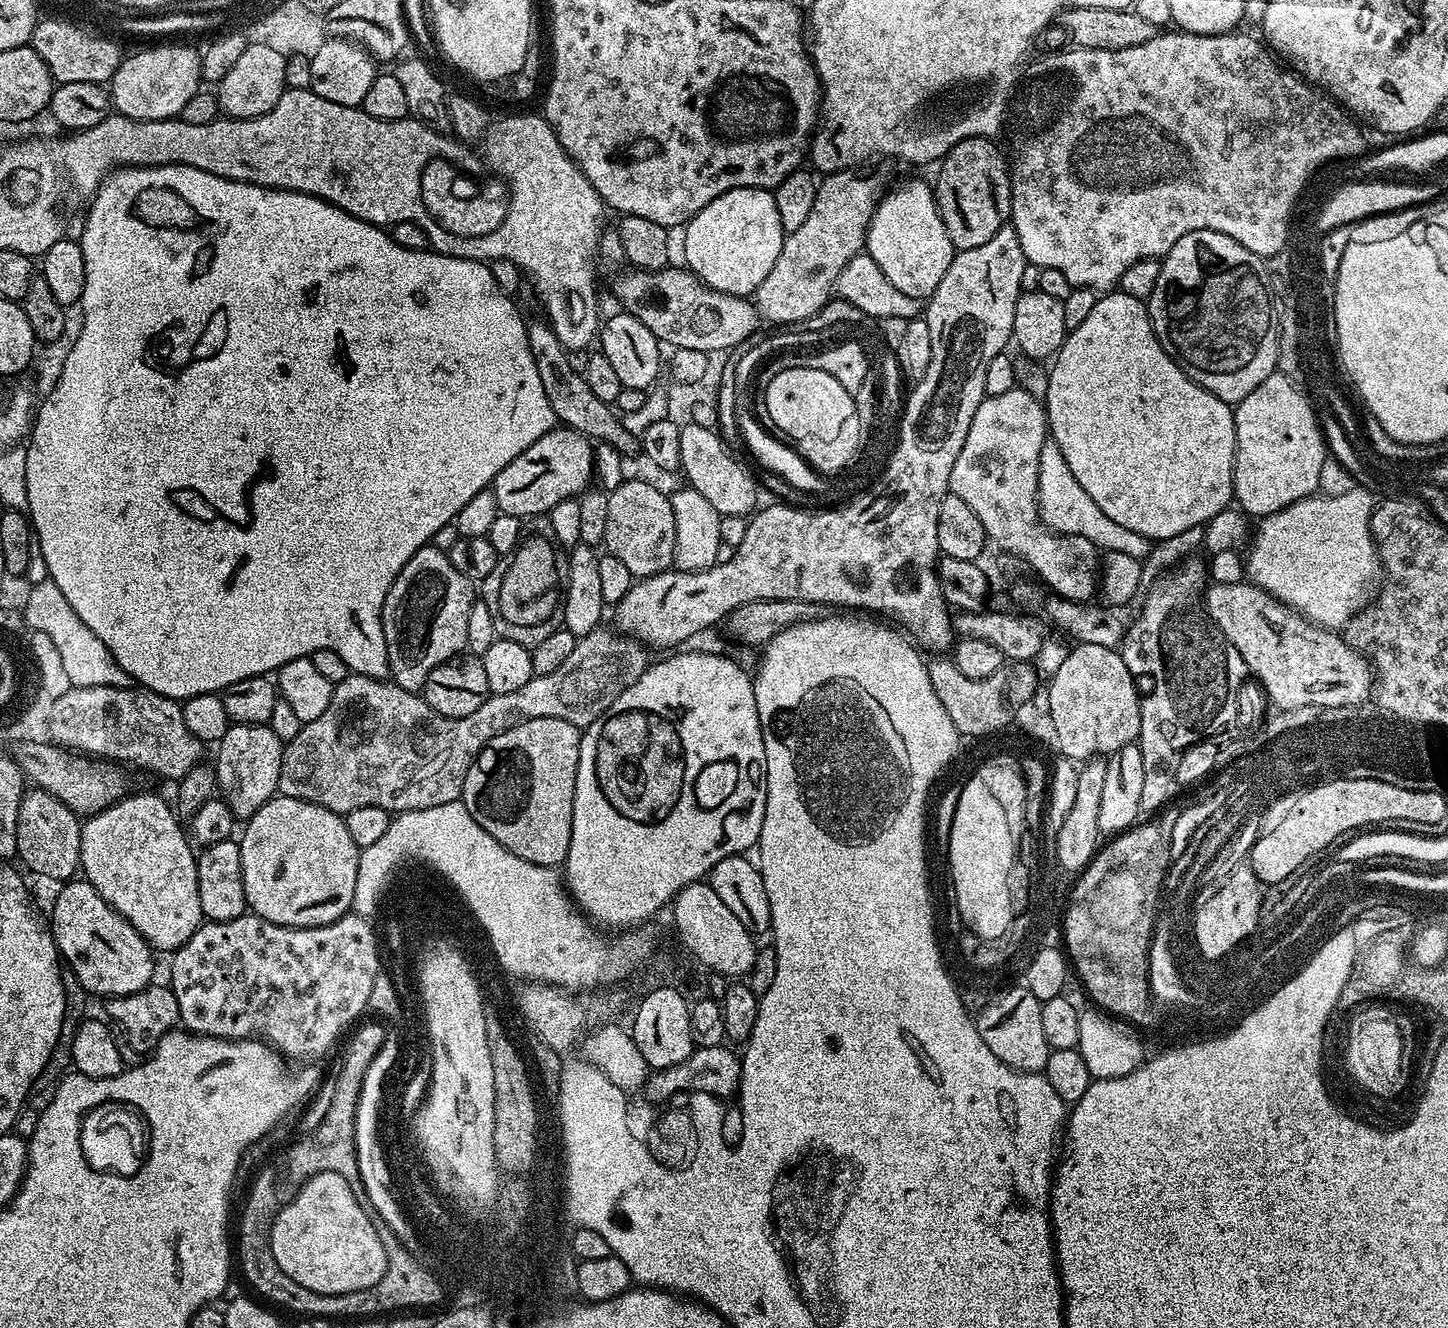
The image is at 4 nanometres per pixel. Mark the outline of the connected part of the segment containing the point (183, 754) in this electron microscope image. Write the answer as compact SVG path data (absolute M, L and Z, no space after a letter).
M86 686L72 688L62 698L51 701L52 713L48 716L48 732L53 741L65 750L77 750L92 758L103 758L121 765L137 764L156 776L165 776L171 782L177 782L195 764L201 763L200 756L206 751L205 745L186 727L186 718L182 718L182 707L177 701L166 698L157 692L149 692L139 686L119 688L118 686Z

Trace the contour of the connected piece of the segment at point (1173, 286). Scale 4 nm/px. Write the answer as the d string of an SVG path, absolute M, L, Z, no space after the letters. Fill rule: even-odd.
M1194 230L1190 234L1182 234L1178 242L1160 260L1160 273L1158 274L1158 286L1154 286L1154 294L1146 301L1148 306L1148 317L1152 319L1152 329L1158 338L1158 342L1170 354L1170 358L1184 371L1198 386L1202 386L1210 394L1222 398L1222 402L1230 405L1237 405L1254 386L1262 386L1270 373L1277 371L1276 365L1276 347L1277 336L1276 329L1273 327L1273 317L1271 310L1271 298L1268 296L1267 286L1264 281L1264 260L1258 254L1246 250L1242 242L1234 242L1226 234L1218 234L1218 230Z

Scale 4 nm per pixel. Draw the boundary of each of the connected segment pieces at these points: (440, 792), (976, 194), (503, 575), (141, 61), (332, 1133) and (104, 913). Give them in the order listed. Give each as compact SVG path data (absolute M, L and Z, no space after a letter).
M601 626L579 637L573 653L558 670L533 676L526 686L511 694L489 694L474 714L466 714L462 718L438 714L427 704L423 695L399 688L395 682L350 674L333 687L330 706L326 706L326 711L309 724L301 724L298 738L285 743L279 795L305 800L341 814L362 806L382 806L382 810L399 814L426 810L430 806L442 806L451 800L461 799L470 766L495 736L534 718L562 718L583 730L620 697L622 690L634 686L634 682L642 678L650 663L649 649L631 636L609 628Z
M975 136L958 142L939 161L940 173L934 179L936 205L940 211L942 222L946 226L946 234L950 234L950 242L956 250L974 250L974 246L982 246L998 234L998 230L1009 223L1012 214L1012 174L1009 161L1004 161L995 139L986 136Z
M547 515L530 516L523 521L519 542L482 581L482 603L490 610L490 618L494 618L494 630L499 639L534 649L562 628L565 587L566 552L554 534L554 526L550 526Z
M164 42L161 48L144 48L133 56L125 55L121 59L118 70L110 81L110 104L119 115L135 120L171 120L179 117L191 96L201 91L201 53L184 44L168 43L172 42Z
M363 1024L351 1033L352 1037L347 1037L348 1045L340 1056L340 1065L335 1065L336 1096L332 1096L332 1108L328 1108L328 1120L324 1120L324 1128L320 1128L320 1132L316 1132L312 1140L304 1140L304 1144L300 1144L296 1152L292 1152L292 1164L304 1164L304 1168L296 1168L300 1176L304 1176L304 1172L342 1174L342 1178L350 1182L354 1194L362 1202L367 1201L368 1195L364 1189L364 1179L359 1176L356 1157L356 1107L362 1094L366 1070L370 1070L370 1062L374 1062L378 1050L382 1050L386 1031L385 1025Z
M73 878L63 885L64 888L56 896L56 901L52 904L52 920L50 919L50 931L54 941L55 951L59 952L63 963L68 964L72 967L72 972L76 975L76 980L85 988L88 992L93 992L96 996L104 996L103 998L111 998L113 996L125 996L126 994L134 994L138 990L148 987L149 984L153 983L154 976L152 976L152 971L155 970L156 964L152 961L152 956L154 957L154 950L147 942L142 938L142 934L138 934L138 930L134 930L134 926L130 926L130 922L126 922L126 918L119 916L113 908L106 903L102 898L102 894L98 894L98 890L94 890L94 886L90 881L83 878Z

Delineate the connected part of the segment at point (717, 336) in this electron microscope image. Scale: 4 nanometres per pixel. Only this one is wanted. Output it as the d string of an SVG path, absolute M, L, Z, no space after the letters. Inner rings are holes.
M669 266L661 268L658 272L627 270L628 272L622 273L612 284L613 294L620 299L619 307L637 316L655 334L661 345L668 347L669 344L669 349L672 350L685 348L714 354L724 352L727 348L736 348L743 340L751 341L752 331L755 330L756 324L758 325L755 303L743 296L722 294L703 284L687 267L679 267Z

